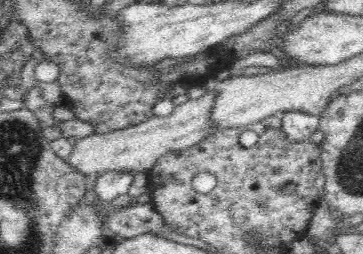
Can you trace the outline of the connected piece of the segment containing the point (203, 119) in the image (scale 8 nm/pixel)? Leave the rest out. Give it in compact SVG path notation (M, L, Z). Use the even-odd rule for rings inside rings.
M205 91L200 98L189 99L177 105L168 116L153 115L153 118L143 120L139 124L105 134L94 132L91 136L76 141L66 161L75 171L92 178L109 171L147 172L166 152L179 151L199 144L217 130L211 119L211 110L215 102L217 92Z

